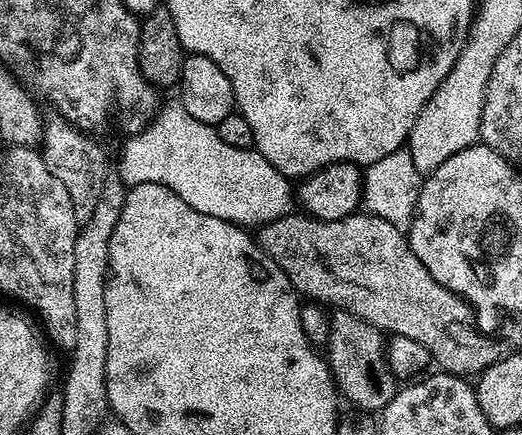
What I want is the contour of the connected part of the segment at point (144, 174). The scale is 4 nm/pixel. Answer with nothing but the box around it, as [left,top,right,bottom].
[119,103,294,227]

